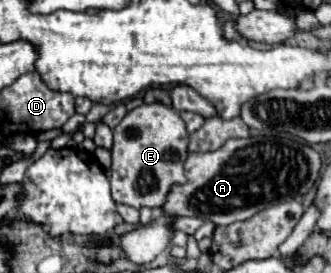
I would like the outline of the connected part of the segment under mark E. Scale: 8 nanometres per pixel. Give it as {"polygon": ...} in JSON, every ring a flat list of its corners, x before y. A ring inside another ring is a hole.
{"polygon":[[142,104,130,110,114,128,110,186,118,204,132,208,162,208,174,184,184,184,184,160,188,156,188,132,172,106]]}

